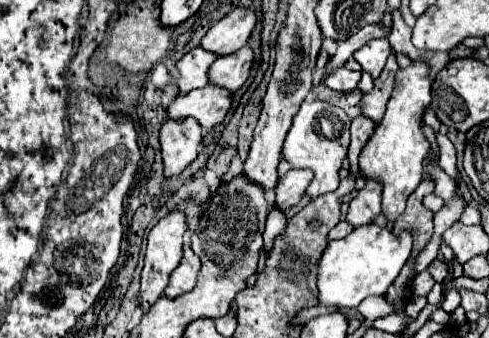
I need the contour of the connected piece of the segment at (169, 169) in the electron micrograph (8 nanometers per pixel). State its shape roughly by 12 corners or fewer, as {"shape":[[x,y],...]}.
{"shape":[[196,119],[166,121],[160,149],[166,179],[196,159]]}

